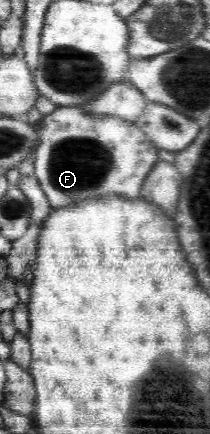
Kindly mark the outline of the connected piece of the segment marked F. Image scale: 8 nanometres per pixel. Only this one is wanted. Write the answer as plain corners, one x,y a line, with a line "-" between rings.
58,107
52,114
44,116
37,131
40,144
35,152
34,175
49,200
51,208
66,208
82,204
100,195
120,195
138,200
146,175
160,160
159,149
146,137
134,122
117,116
97,116
77,107

